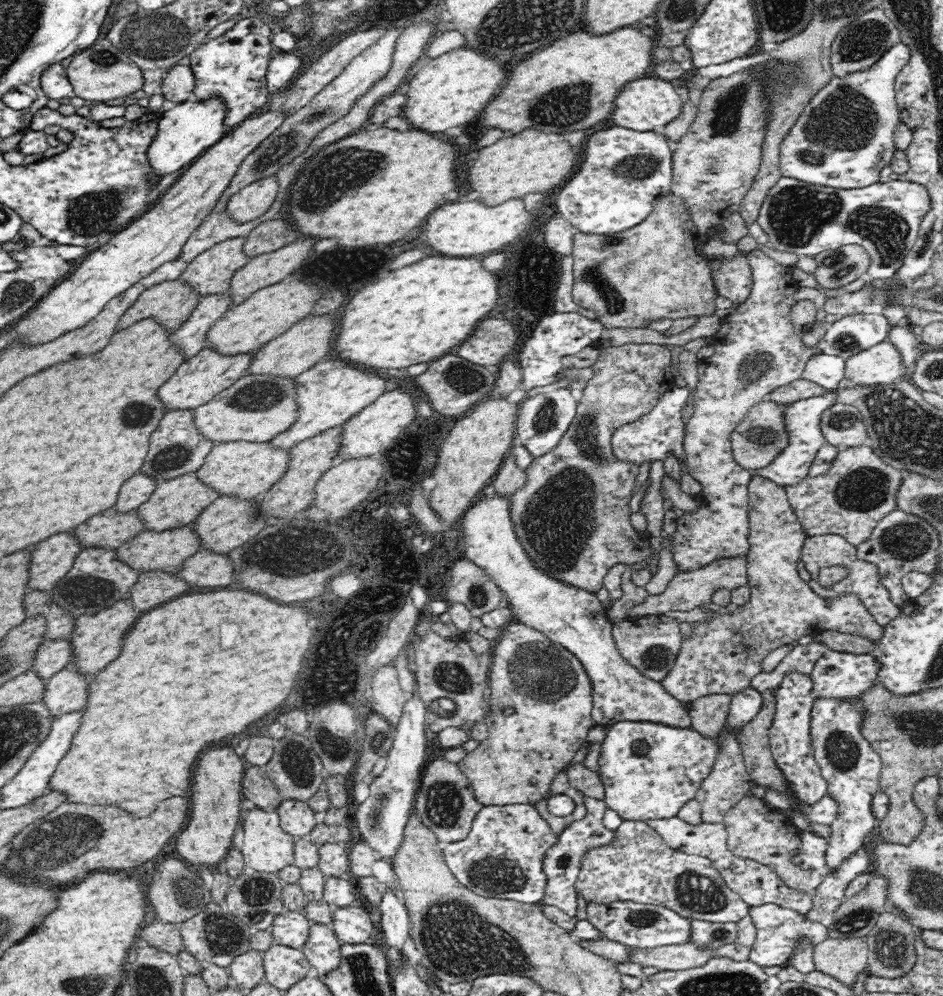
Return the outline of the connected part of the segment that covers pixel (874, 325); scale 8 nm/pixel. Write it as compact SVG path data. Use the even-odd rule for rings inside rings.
M858 314L845 316L829 325L822 353L850 359L876 344L888 341L890 326L884 314Z

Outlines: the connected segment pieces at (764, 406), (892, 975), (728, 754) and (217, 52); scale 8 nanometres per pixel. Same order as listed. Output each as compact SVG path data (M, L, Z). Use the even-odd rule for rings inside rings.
M766 399L748 410L741 418L731 434L732 458L736 465L753 472L755 469L768 466L774 456L787 445L787 436L781 425L782 409L780 404Z
M885 912L880 916L874 928L870 930L868 937L869 956L867 966L871 976L895 980L896 978L904 978L906 974L910 974L914 970L919 955L916 944L917 934L912 921L907 921Z
M734 734L726 740L724 750L718 756L718 762L716 762L714 770L702 782L700 790L696 791L695 799L700 801L703 822L723 824L727 812L734 808L736 803L742 800L742 797L752 788L754 788L754 784L752 784L750 775L747 772L742 749L737 741L737 734Z
M260 16L240 19L220 36L203 42L185 59L195 77L194 98L191 101L202 104L215 100L221 104L221 124L229 130L268 105L270 92L265 89L265 74L273 55L271 36L274 25Z

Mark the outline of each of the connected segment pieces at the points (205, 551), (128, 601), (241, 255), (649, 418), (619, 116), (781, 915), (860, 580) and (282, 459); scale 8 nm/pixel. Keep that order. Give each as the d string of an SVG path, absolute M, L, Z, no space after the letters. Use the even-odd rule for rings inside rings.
M203 547L188 557L178 572L190 586L232 586L236 565L230 552Z
M127 593L112 606L104 607L96 614L86 613L78 616L76 628L70 636L76 645L76 658L73 662L80 665L86 672L96 672L96 670L104 668L106 664L110 664L112 660L116 660L122 652L120 644L124 644L124 638L128 636L128 632L134 628L134 624L143 614L144 612L138 610L134 605L131 593Z
M246 235L222 239L195 256L180 277L198 287L202 296L228 291L236 272L251 261L246 240Z
M677 387L659 400L658 405L648 414L644 414L636 422L622 426L616 430L614 437L611 438L611 449L614 458L618 462L628 462L634 466L652 465L656 462L666 463L674 461L678 467L686 468L687 463L684 459L683 438L686 424L682 410L690 403L691 394L686 387Z
M644 77L624 86L619 97L616 98L614 108L614 120L618 126L624 126L629 130L654 131L660 126L670 124L680 116L684 103L682 98L674 90L672 81L659 78Z
M776 903L751 906L750 916L756 925L758 934L756 943L751 947L749 959L764 968L789 967L803 947L810 947L814 950L816 946L830 938L830 922L828 920L818 921L800 911Z
M821 534L809 536L802 550L801 560L804 561L805 568L812 575L808 583L810 583L812 589L818 591L818 594L826 598L832 598L832 596L838 596L842 591L856 591L862 597L864 605L871 611L871 614L874 614L874 617L878 619L878 623L885 626L901 614L901 607L896 601L892 601L892 595L890 595L888 587L882 582L878 565L868 561L868 559L858 557L857 546L848 542L844 535ZM838 567L844 570L843 577L837 581L832 581L829 585L822 583L820 572L824 568L834 571Z
M250 439L217 443L198 473L206 483L220 489L222 494L238 493L242 497L260 496L283 480L291 470L294 455L290 449L276 445L272 441L250 441Z

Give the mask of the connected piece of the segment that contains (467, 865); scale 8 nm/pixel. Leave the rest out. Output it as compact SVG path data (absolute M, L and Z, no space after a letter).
M509 805L509 806L485 806L485 810L476 818L475 824L473 825L471 834L465 840L447 844L447 847L443 850L444 858L451 872L456 876L456 879L460 880L467 888L470 888L474 893L480 894L485 897L503 898L510 899L513 901L525 902L532 904L540 902L545 898L546 892L549 886L549 877L547 872L544 870L544 860L548 857L549 851L552 851L561 840L561 833L557 833L555 828L549 824L549 820L545 818L539 811L536 805Z

